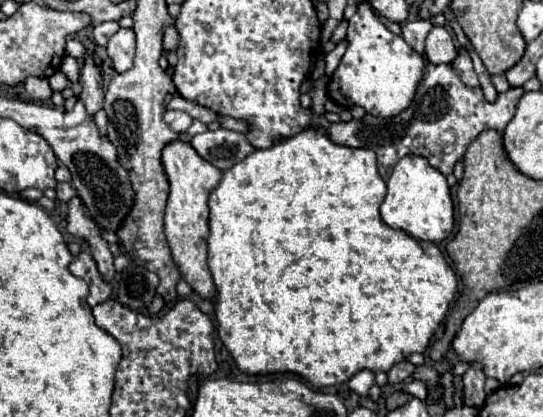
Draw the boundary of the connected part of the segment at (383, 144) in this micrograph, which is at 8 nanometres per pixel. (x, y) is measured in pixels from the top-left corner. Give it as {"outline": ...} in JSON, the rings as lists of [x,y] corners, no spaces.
{"outline":[[[427,64],[423,70],[423,78],[419,82],[415,102],[411,106],[393,116],[393,118],[377,118],[365,114],[361,120],[337,122],[329,124],[325,116],[315,116],[313,124],[319,126],[333,142],[351,146],[351,148],[371,148],[379,160],[379,174],[383,180],[391,176],[393,166],[407,154],[423,156],[429,164],[441,174],[449,176],[453,172],[455,162],[459,162],[467,150],[467,146],[483,132],[497,130],[503,132],[503,126],[513,118],[513,110],[517,106],[517,98],[523,94],[523,88],[511,88],[505,94],[499,94],[495,104],[487,104],[483,100],[481,88],[469,90],[459,74],[451,68],[451,64]]]}

